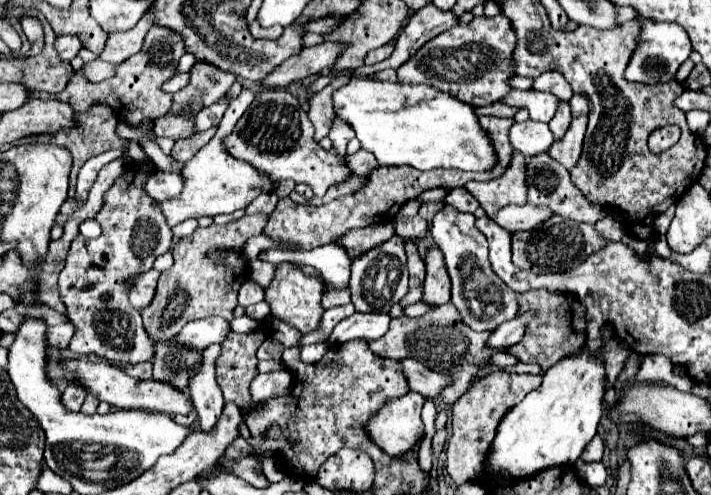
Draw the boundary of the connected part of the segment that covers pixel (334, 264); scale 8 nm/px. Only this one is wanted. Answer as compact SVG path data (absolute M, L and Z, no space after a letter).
M334 244L316 248L312 252L292 252L292 250L264 250L258 254L260 260L270 264L282 264L282 262L296 262L296 264L310 264L320 270L326 284L338 290L344 290L348 286L350 278L350 258L348 254Z

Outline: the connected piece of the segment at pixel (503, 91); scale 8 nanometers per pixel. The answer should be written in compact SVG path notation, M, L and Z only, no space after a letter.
M504 14L492 18L478 16L472 22L458 24L426 42L408 62L398 68L398 82L412 86L430 84L466 104L488 106L500 102L500 98L514 90L508 82L516 74L516 62L512 62L514 48L516 34Z

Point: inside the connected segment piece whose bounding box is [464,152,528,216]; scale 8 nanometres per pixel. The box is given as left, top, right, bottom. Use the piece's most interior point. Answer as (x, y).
(512, 188)

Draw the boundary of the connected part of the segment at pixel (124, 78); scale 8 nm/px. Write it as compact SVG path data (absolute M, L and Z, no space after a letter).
M152 26L144 38L144 46L138 54L126 58L124 62L116 64L116 74L104 82L90 82L82 72L76 72L68 86L60 92L54 94L50 98L56 100L64 100L70 102L74 106L74 110L84 112L88 110L88 106L94 106L96 102L104 102L106 106L110 106L116 116L124 122L134 126L136 122L142 122L144 118L160 118L164 116L170 106L172 106L172 94L166 94L162 90L162 86L176 74L176 66L178 60L186 54L184 44L180 42L180 36L172 34L172 30L164 30L160 26Z

